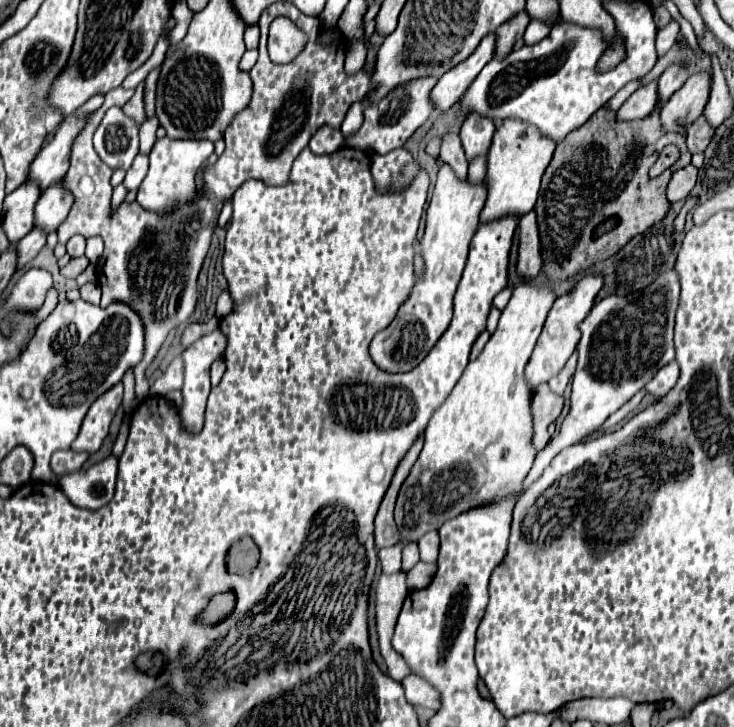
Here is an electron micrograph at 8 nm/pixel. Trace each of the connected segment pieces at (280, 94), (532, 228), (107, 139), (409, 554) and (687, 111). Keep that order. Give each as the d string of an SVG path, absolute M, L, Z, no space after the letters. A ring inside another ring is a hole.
M288 1L284 3L274 3L268 5L258 21L260 27L260 57L256 61L256 65L250 71L250 79L252 79L252 99L248 103L248 107L244 111L240 111L228 125L226 133L224 133L224 143L226 149L224 153L218 157L218 161L214 165L204 165L204 187L198 191L198 197L192 201L194 205L198 203L198 209L202 207L202 217L206 213L206 223L202 223L202 241L210 241L212 231L216 229L216 221L218 215L222 211L222 205L226 201L232 199L234 191L248 179L258 179L262 183L270 183L270 185L284 185L284 181L288 181L288 173L292 169L292 161L298 157L298 153L308 145L310 137L322 127L322 125L330 125L330 127L340 127L340 123L346 117L346 111L350 109L352 103L356 101L366 101L370 91L372 91L372 81L370 75L362 69L354 75L346 75L344 69L340 69L340 65L344 67L344 59L346 59L346 43L344 39L332 39L328 43L320 41L320 33L322 33L322 23L318 17L304 17L304 13L300 13L294 5L288 5ZM276 17L288 17L290 21L294 21L294 25L304 31L308 35L308 45L306 49L288 65L276 65L270 61L268 51L266 51L266 39L268 39L268 27Z
M530 211L520 219L520 249L518 249L518 273L522 277L536 277L542 269L540 235L536 213Z
M120 107L106 111L94 133L94 149L112 169L130 169L138 155L138 125Z
M416 542L407 544L402 552L402 568L405 571L413 568L420 561L419 549Z
M710 73L690 75L688 81L674 93L674 97L660 109L664 131L678 131L684 135L684 129L680 129L676 121L678 119L696 121L696 117L702 115L704 105L708 103L710 87L712 87Z

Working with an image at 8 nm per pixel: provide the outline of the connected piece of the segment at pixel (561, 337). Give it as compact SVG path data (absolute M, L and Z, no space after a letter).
M596 273L596 275L584 275L574 287L570 293L562 295L556 299L552 311L548 313L548 319L544 323L544 329L542 329L542 335L536 343L536 349L528 361L528 369L526 369L526 377L528 377L528 383L534 387L538 387L540 383L546 383L550 381L562 367L564 367L564 361L572 355L572 351L576 349L578 341L580 341L580 323L588 317L588 313L592 311L594 307L594 299L598 295L598 291L602 289L604 285L604 275L602 273Z

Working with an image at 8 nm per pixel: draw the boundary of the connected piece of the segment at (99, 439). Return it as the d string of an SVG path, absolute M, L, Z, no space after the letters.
M116 385L116 387L112 387L112 391L104 393L104 397L98 397L92 403L92 407L88 409L82 429L72 443L72 449L96 453L108 435L110 423L116 415L116 409L120 407L120 403L122 403L122 385Z

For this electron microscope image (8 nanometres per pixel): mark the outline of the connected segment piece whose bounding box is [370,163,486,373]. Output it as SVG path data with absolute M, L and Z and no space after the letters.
M446 163L440 167L434 195L428 205L426 233L420 243L426 271L420 279L416 279L412 295L408 297L406 305L400 307L396 319L370 343L370 357L382 371L406 373L414 369L448 329L452 319L452 297L462 277L468 259L468 247L478 229L484 201L486 181L472 185L468 179L458 179Z

